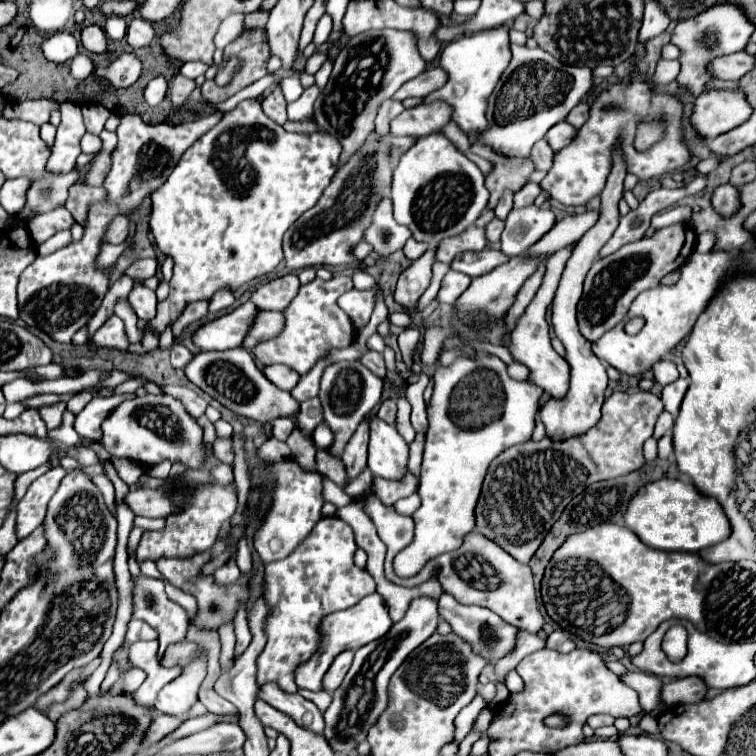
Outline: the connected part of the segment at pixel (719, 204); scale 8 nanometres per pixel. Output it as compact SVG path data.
M722 184L712 194L712 206L722 214L730 216L738 208L738 188L732 184Z

